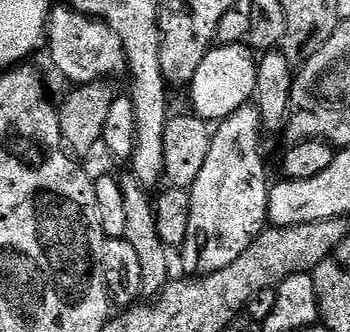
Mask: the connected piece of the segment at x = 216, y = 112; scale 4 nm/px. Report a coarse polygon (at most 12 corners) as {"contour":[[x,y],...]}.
{"contour":[[216,45],[189,84],[190,109],[218,123],[254,99],[257,58]]}

